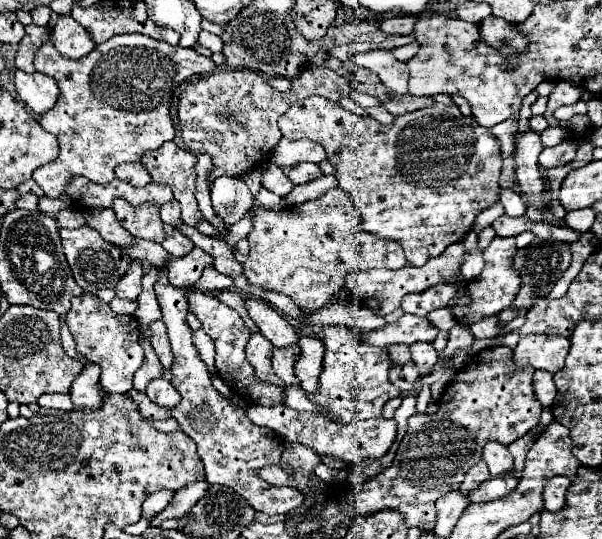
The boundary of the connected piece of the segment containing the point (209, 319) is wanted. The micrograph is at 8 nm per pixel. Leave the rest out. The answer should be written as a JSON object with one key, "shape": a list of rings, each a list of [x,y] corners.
{"shape":[[[186,291],[186,301],[188,301],[188,311],[194,313],[200,319],[202,329],[212,337],[212,341],[216,345],[218,375],[230,385],[230,389],[236,395],[240,395],[246,403],[252,403],[252,405],[278,405],[278,403],[284,403],[284,389],[282,387],[264,385],[264,383],[258,383],[254,379],[252,365],[248,365],[246,355],[244,355],[244,347],[250,339],[250,331],[244,325],[244,321],[240,319],[240,315],[234,309],[230,309],[228,305],[220,303],[214,295],[208,295],[208,293],[202,293],[202,291]]]}

